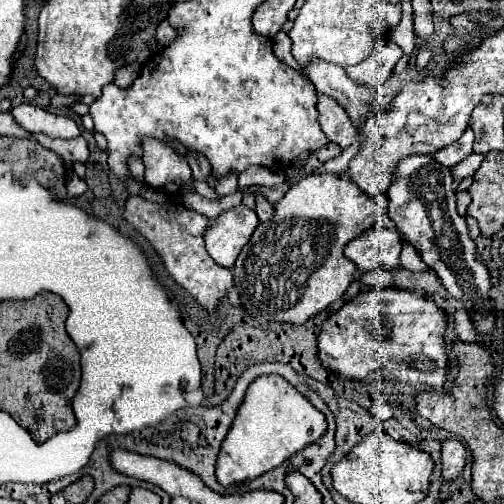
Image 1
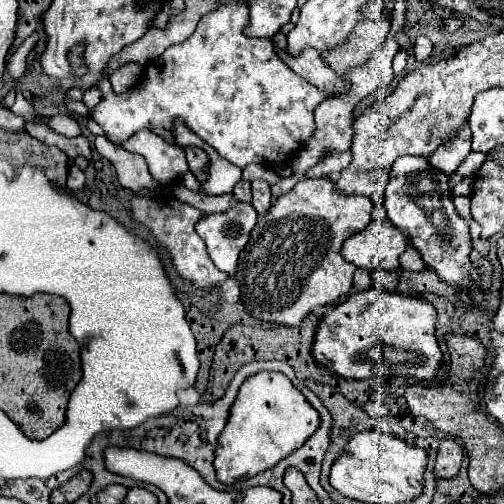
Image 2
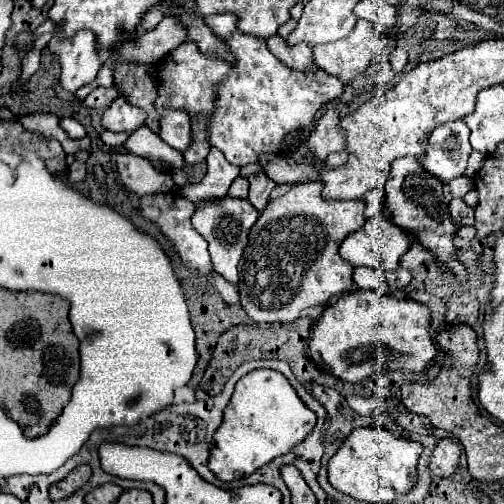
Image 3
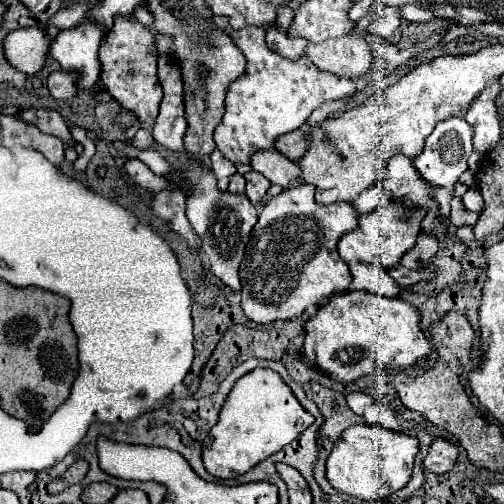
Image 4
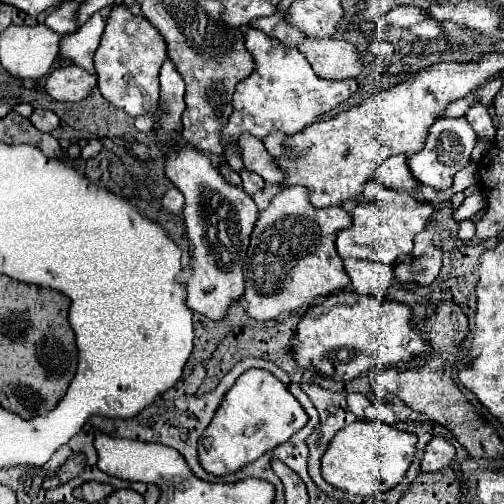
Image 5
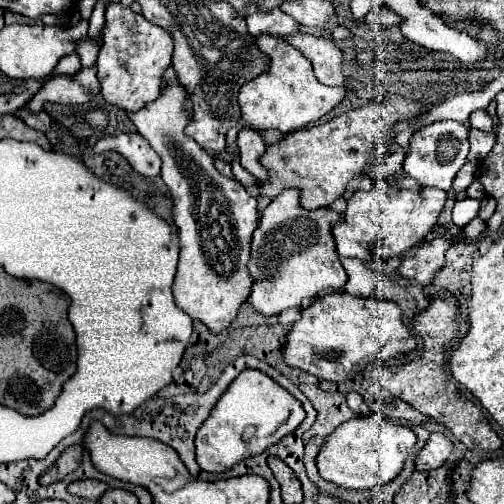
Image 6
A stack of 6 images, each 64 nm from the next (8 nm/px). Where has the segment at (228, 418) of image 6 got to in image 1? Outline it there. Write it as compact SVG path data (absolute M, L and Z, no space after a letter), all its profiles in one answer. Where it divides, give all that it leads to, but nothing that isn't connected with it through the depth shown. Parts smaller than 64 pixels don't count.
M276 374L258 376L246 390L236 420L222 440L216 462L216 478L222 486L246 482L284 464L294 452L318 440L326 430L326 418L288 380Z

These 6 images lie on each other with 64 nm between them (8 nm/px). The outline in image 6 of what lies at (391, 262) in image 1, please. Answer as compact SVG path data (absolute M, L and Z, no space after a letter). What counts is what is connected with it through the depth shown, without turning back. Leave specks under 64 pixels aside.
M380 178L374 180L374 188L364 192L356 190L346 200L344 220L332 226L332 234L336 240L336 250L340 256L370 260L382 258L388 260L396 254L406 254L418 242L422 242L428 234L432 234L438 216L444 208L446 192L426 186L422 190L402 190L396 184Z

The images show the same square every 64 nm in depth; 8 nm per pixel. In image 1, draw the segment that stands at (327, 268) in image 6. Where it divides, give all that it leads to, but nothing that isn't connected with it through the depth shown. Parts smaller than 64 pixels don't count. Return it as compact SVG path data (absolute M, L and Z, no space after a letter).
M308 174L298 180L276 204L274 220L260 222L254 230L250 242L240 252L234 264L234 286L240 294L244 310L254 318L264 318L268 322L288 322L304 324L310 316L322 312L332 302L340 300L354 280L356 264L346 260L342 254L344 246L378 224L380 214L386 210L384 200L374 200L346 176L336 174Z

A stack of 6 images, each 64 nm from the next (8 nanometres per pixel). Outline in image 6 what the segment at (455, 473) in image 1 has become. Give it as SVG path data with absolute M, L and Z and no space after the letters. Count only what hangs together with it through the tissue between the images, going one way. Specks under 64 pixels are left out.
M434 432L424 444L424 448L418 452L414 466L416 470L434 470L446 462L450 452L452 452L452 442L444 434Z

